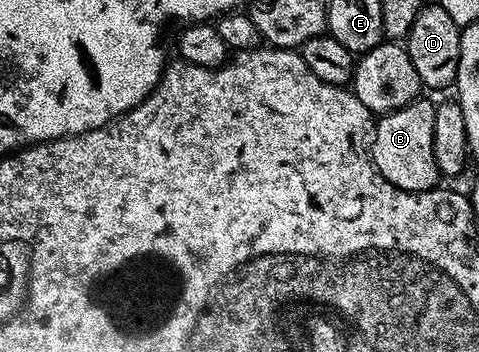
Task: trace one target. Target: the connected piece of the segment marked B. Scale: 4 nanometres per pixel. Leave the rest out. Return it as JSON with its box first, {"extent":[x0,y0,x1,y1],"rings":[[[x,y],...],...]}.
{"extent":[367,99,439,193],"rings":[[[418,99],[394,113],[384,114],[373,129],[373,146],[367,152],[374,167],[395,187],[403,191],[418,193],[434,188],[438,184],[439,172],[435,161],[435,117],[437,105]]]}

